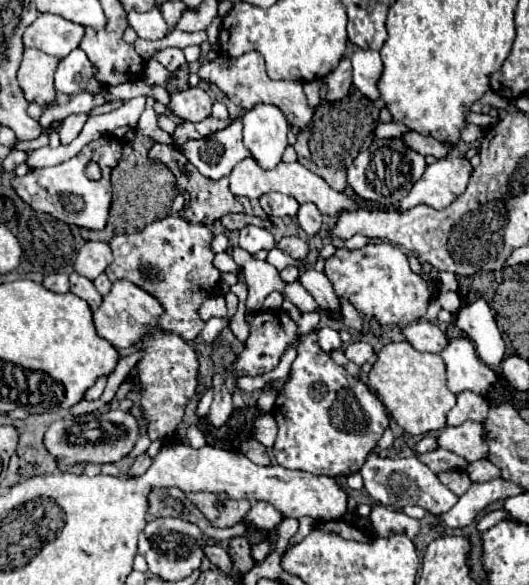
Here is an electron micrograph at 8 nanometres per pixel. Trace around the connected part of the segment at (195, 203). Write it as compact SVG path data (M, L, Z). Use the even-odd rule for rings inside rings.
M154 144L154 148L150 150L152 156L162 156L160 160L178 176L178 178L184 178L184 188L186 192L190 194L190 200L188 200L188 208L184 210L184 218L192 224L204 224L204 226L212 226L216 220L220 220L222 216L230 213L246 213L250 215L258 216L262 219L266 219L268 216L262 209L262 212L256 212L260 209L260 206L253 205L248 198L244 196L236 196L230 192L230 184L228 184L228 178L222 178L222 180L208 180L204 178L184 156L178 148L174 146L166 146L166 144Z

